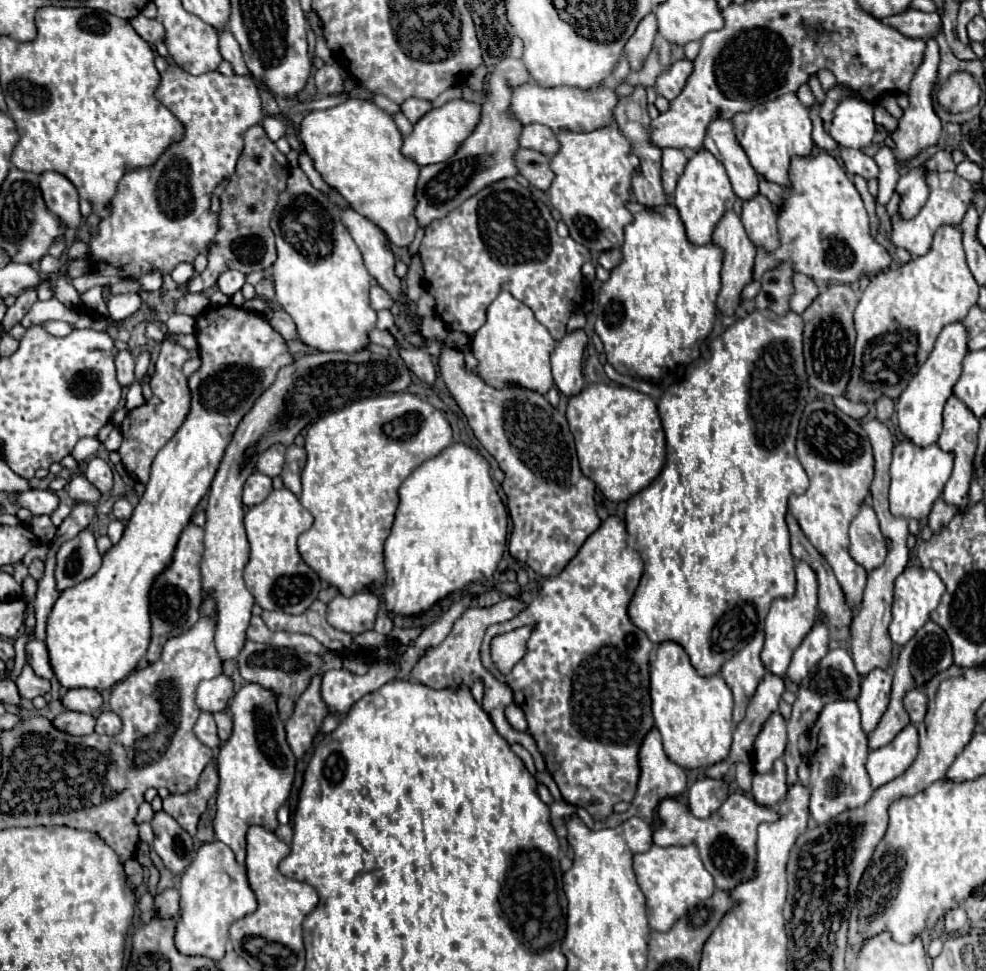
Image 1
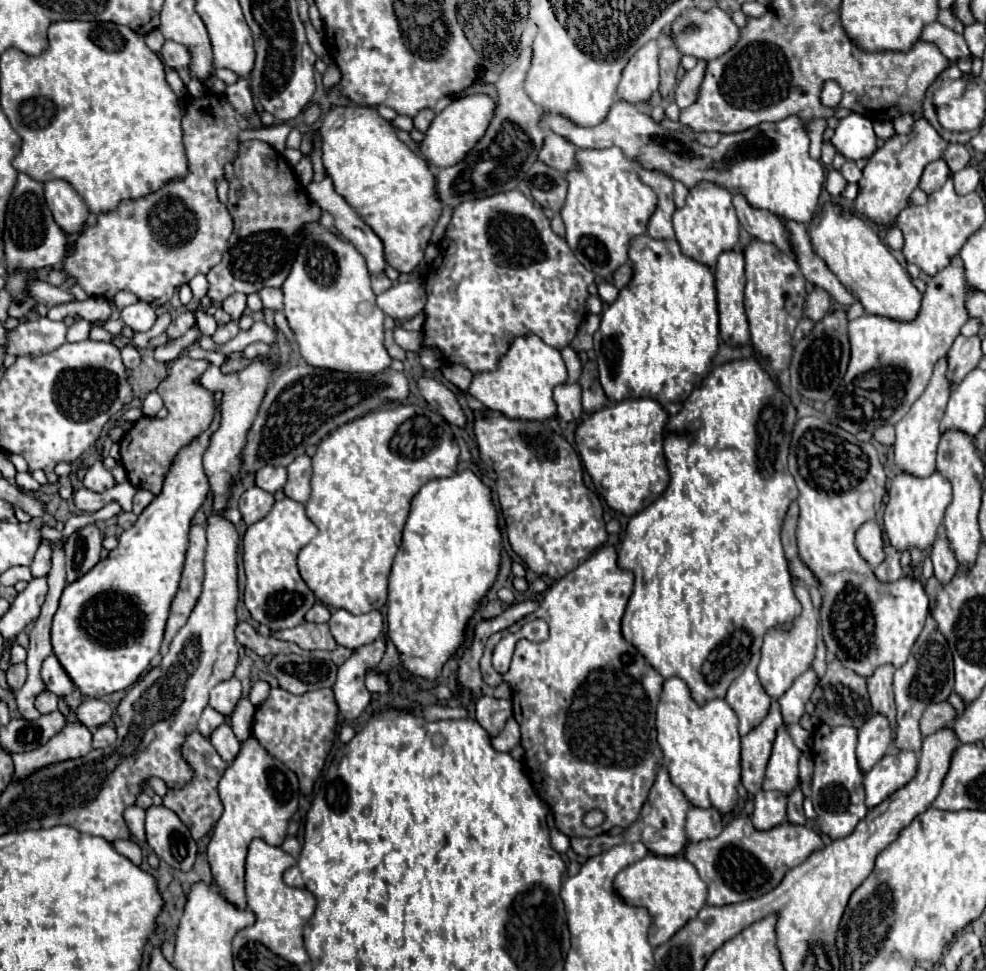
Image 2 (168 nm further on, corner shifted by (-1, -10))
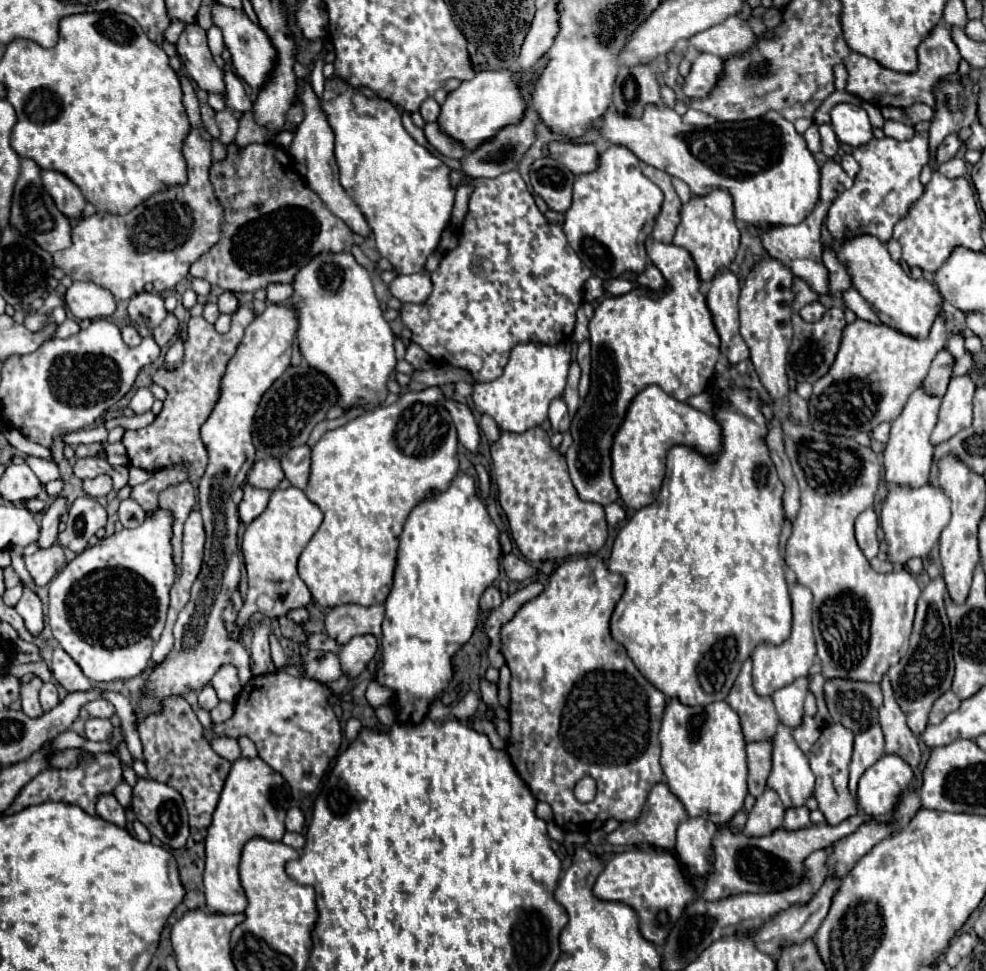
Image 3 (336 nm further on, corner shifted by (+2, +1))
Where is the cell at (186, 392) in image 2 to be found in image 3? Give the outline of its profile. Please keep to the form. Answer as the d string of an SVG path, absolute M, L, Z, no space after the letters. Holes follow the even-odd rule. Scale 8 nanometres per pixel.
M239 305L239 309L233 313L233 321L231 321L231 331L227 335L219 335L215 331L214 325L209 325L203 316L191 317L187 324L187 339L185 339L185 361L177 371L157 371L153 375L153 381L157 385L163 385L167 389L167 399L165 405L161 409L161 413L155 417L155 421L145 427L145 429L137 429L137 431L125 431L121 443L127 449L127 457L131 461L133 467L141 467L147 471L157 471L157 469L165 469L171 467L175 463L181 461L189 461L191 463L191 479L189 483L181 483L177 487L169 487L167 491L161 493L159 503L163 509L171 511L173 515L173 537L171 537L171 545L173 545L173 561L175 561L175 569L177 569L177 577L179 577L179 561L181 561L181 533L183 533L183 523L187 519L187 515L191 513L193 505L195 505L195 481L201 479L201 475L205 473L207 467L207 447L201 441L199 429L201 425L207 421L207 417L211 415L217 399L219 399L219 389L221 389L221 379L225 373L225 367L229 363L229 359L235 355L239 341L243 339L243 331L245 327L255 319L253 309Z

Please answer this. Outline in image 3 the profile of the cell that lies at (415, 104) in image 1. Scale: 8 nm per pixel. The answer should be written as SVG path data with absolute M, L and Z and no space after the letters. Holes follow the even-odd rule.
M429 97L429 99L421 105L421 109L419 109L419 111L421 111L423 119L429 123L429 121L437 121L441 107L439 107L439 103L437 103L433 97Z

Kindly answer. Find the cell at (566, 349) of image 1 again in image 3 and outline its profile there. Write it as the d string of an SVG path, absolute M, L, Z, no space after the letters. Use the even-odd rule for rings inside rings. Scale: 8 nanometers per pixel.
M555 399L549 407L549 423L553 433L565 433L569 429L569 413L563 399Z

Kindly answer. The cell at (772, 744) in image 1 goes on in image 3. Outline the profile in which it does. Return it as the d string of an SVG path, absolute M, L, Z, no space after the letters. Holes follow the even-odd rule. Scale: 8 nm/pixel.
M785 725L777 727L777 735L773 737L773 771L767 781L769 789L779 793L787 809L805 805L815 787L815 775L809 769L809 761L799 745L795 745L791 733L793 731Z

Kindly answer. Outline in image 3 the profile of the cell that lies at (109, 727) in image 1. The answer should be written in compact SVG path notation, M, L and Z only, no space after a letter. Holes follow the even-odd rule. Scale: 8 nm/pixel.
M89 717L89 721L85 723L85 737L89 741L105 741L111 737L111 731L113 731L113 725L109 719Z

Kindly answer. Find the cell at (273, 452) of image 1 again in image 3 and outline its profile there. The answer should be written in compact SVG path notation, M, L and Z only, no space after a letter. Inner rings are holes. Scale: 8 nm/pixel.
M263 459L263 461L255 461L253 469L247 475L247 483L257 489L273 491L281 483L283 477L285 475L277 459Z

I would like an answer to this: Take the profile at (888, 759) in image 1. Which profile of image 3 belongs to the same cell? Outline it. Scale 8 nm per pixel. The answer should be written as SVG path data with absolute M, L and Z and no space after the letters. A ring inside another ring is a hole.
M883 755L859 779L857 803L871 817L887 817L899 801L899 793L909 789L911 767L897 755Z

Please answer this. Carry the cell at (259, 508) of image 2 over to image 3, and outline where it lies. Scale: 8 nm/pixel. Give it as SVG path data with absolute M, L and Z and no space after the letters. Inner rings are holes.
M249 483L243 485L243 501L239 503L239 517L245 525L249 525L255 517L259 517L259 513L263 513L267 509L267 501L269 501L269 491L263 489L255 489Z

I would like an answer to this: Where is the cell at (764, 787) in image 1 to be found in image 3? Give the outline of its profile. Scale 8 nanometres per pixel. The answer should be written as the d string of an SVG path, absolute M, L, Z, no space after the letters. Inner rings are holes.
M767 789L747 815L747 825L743 833L747 833L747 837L763 837L767 833L773 833L775 829L779 829L779 825L783 825L783 815L785 807L779 801L777 793Z

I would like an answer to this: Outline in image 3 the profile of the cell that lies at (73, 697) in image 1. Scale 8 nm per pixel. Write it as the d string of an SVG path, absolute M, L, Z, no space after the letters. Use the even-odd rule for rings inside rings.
M105 699L91 701L91 703L85 705L85 709L87 709L87 713L91 717L103 717L103 719L109 719L115 713L115 707L109 701L105 701Z

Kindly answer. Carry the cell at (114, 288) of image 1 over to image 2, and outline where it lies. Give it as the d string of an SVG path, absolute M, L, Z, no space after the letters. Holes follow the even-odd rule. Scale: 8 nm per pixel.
M92 296L86 302L66 302L66 304L58 304L54 308L48 308L48 318L50 320L62 320L66 316L80 316L88 322L96 322L96 320L108 320L112 316L112 304L106 298L100 296Z

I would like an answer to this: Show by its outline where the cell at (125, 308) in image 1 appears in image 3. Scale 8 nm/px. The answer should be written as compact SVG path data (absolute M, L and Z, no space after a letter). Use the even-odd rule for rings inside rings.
M147 291L129 299L127 313L133 323L149 327L149 329L155 329L155 325L159 325L167 317L163 297L157 293L147 293Z

